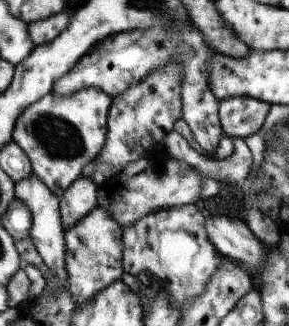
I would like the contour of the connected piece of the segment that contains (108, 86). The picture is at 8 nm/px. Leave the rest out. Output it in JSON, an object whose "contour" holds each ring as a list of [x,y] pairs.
{"contour":[[[194,23],[167,29],[150,27],[119,32],[103,38],[92,46],[67,73],[53,82],[50,91],[56,96],[68,96],[81,88],[94,87],[114,97],[166,63],[182,63],[183,72],[179,80],[181,117],[190,128],[201,152],[209,155],[223,135],[217,113],[219,102],[208,84],[207,62],[211,54],[213,47],[203,41],[201,32]]]}

